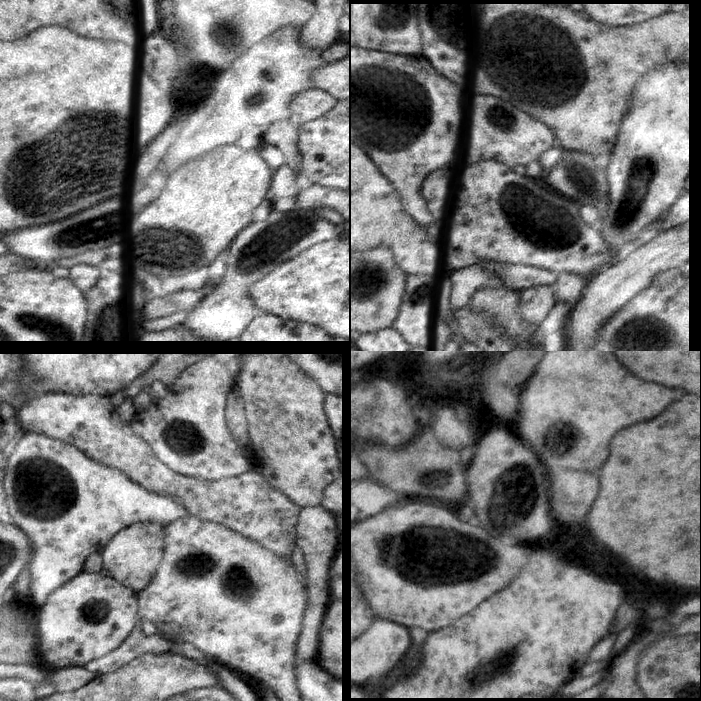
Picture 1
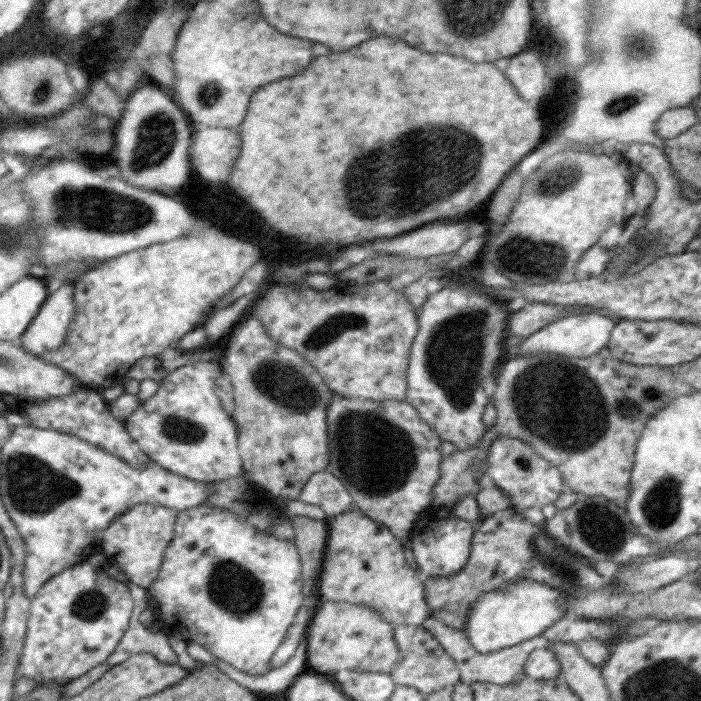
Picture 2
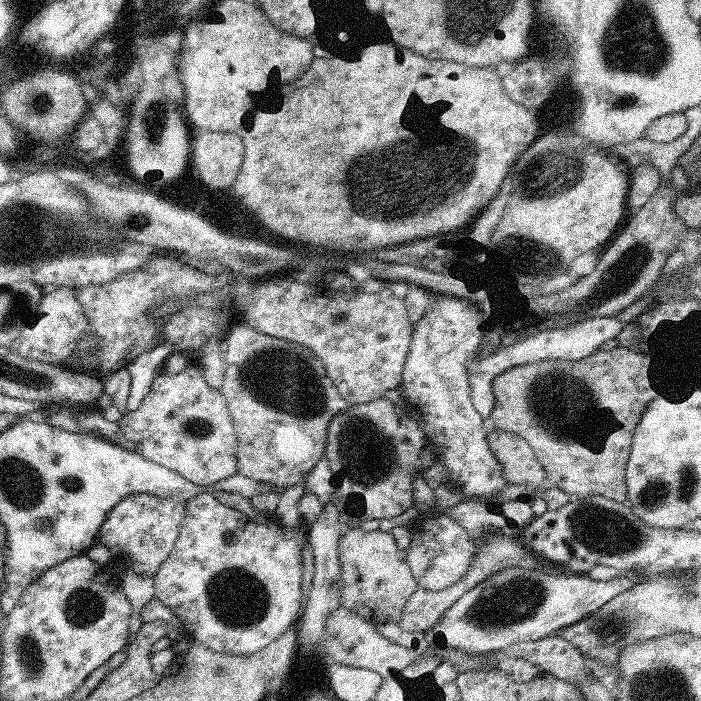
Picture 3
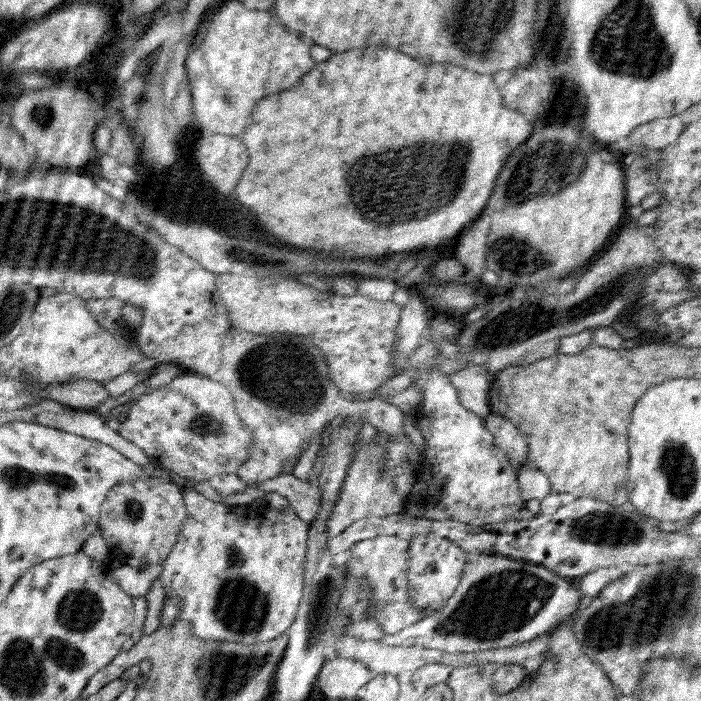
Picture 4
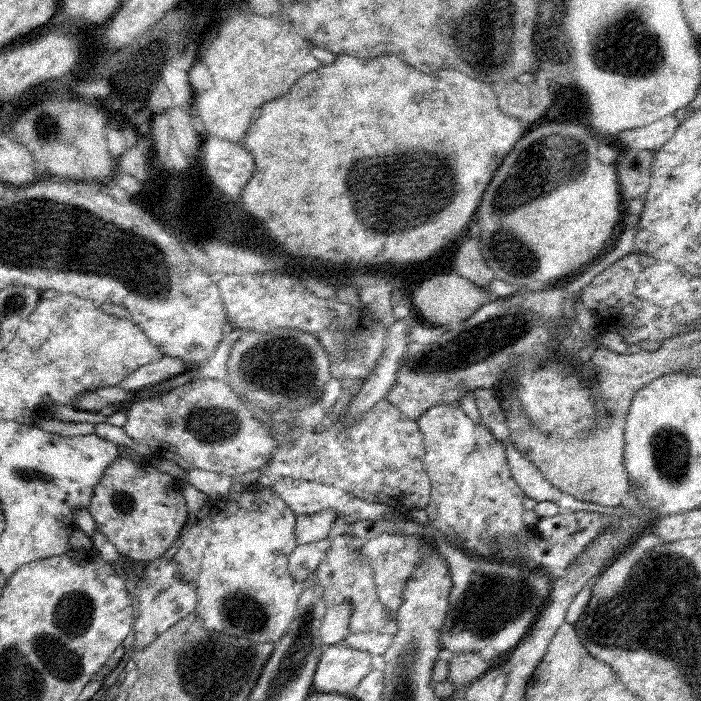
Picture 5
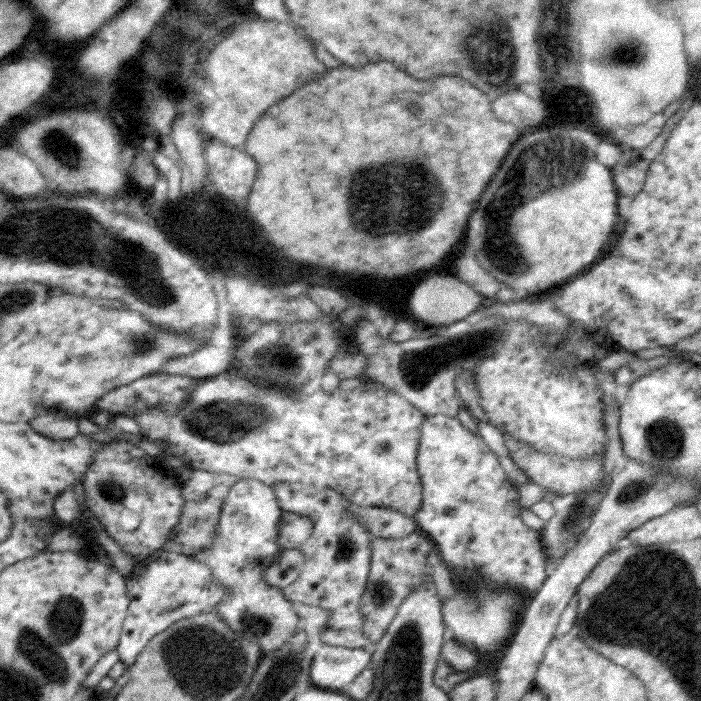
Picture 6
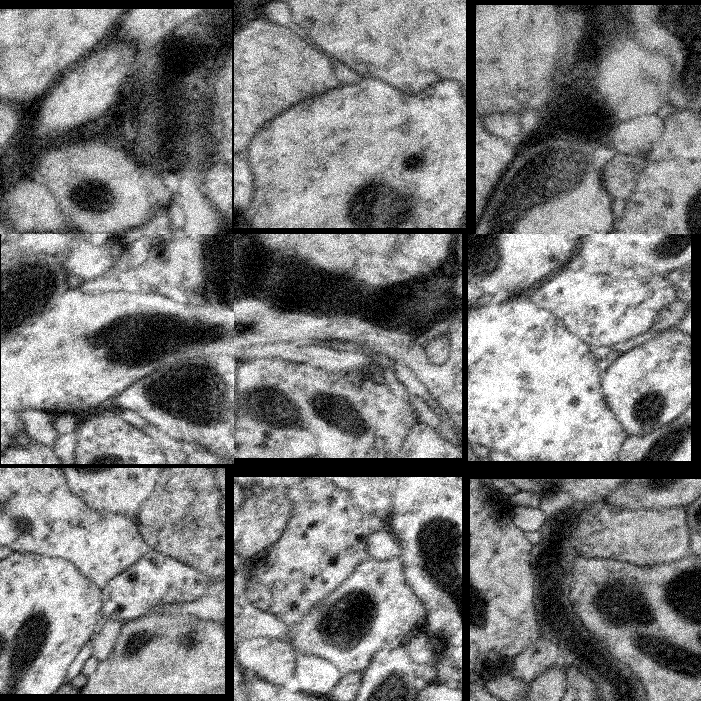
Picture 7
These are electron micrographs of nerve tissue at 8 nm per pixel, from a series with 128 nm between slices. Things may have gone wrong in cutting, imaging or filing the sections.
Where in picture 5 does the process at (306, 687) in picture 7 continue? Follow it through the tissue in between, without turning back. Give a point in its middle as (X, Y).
(342, 669)

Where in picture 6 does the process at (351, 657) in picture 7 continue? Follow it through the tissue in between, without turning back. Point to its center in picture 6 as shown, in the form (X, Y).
(398, 567)

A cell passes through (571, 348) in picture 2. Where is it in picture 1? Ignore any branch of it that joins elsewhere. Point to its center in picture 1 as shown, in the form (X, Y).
(224, 315)

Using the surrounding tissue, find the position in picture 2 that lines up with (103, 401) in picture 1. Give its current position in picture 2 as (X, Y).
(103, 397)

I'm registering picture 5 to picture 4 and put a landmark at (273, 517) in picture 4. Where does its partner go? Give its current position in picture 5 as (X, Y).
(273, 517)

